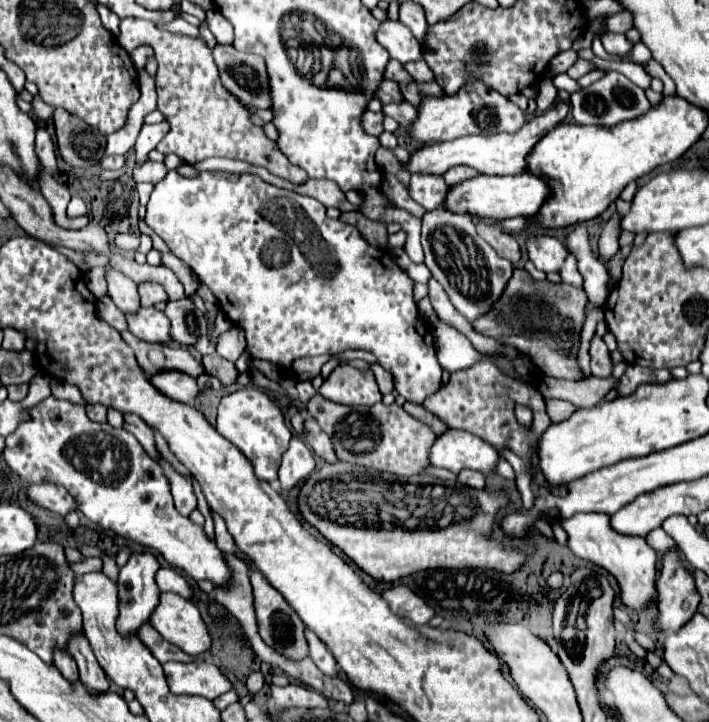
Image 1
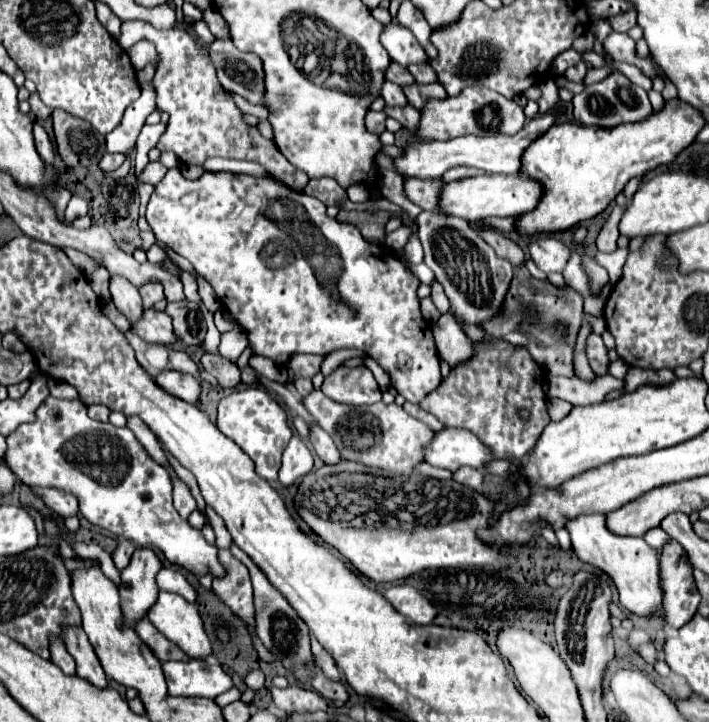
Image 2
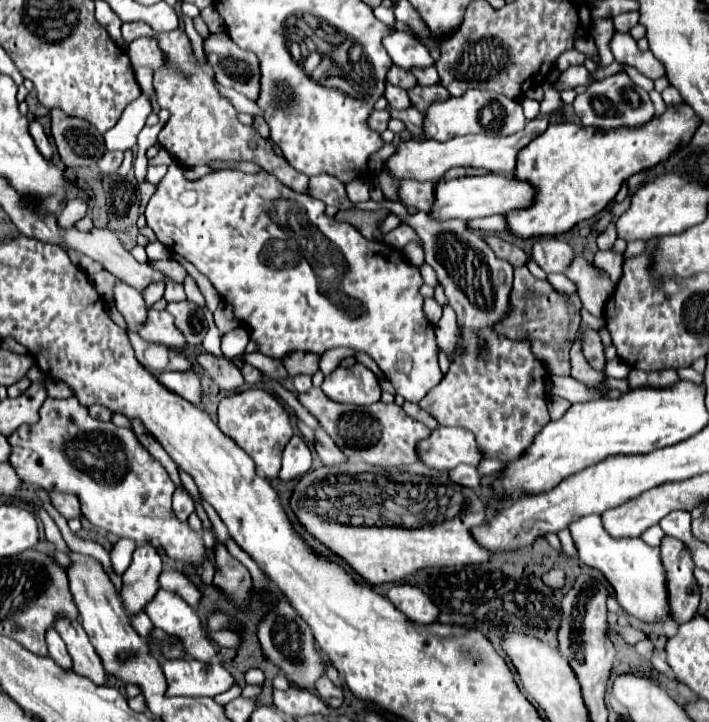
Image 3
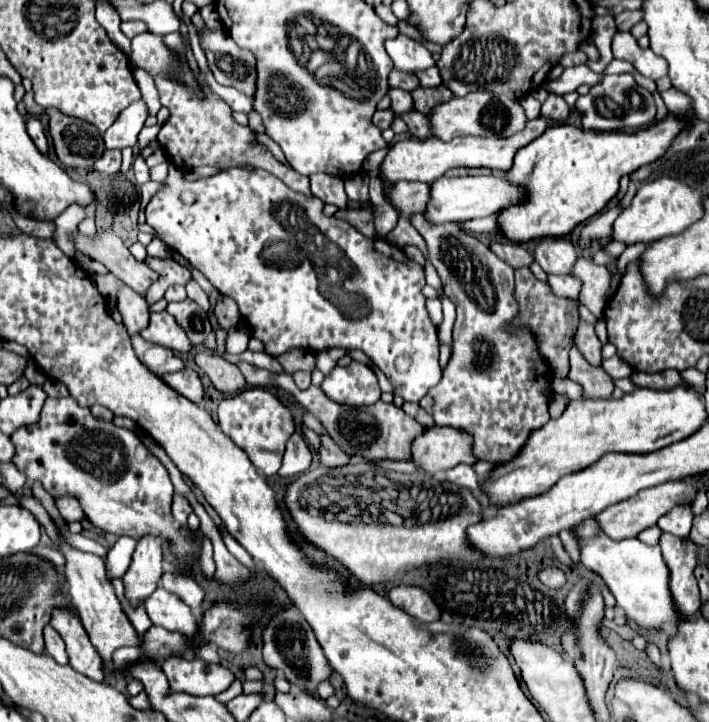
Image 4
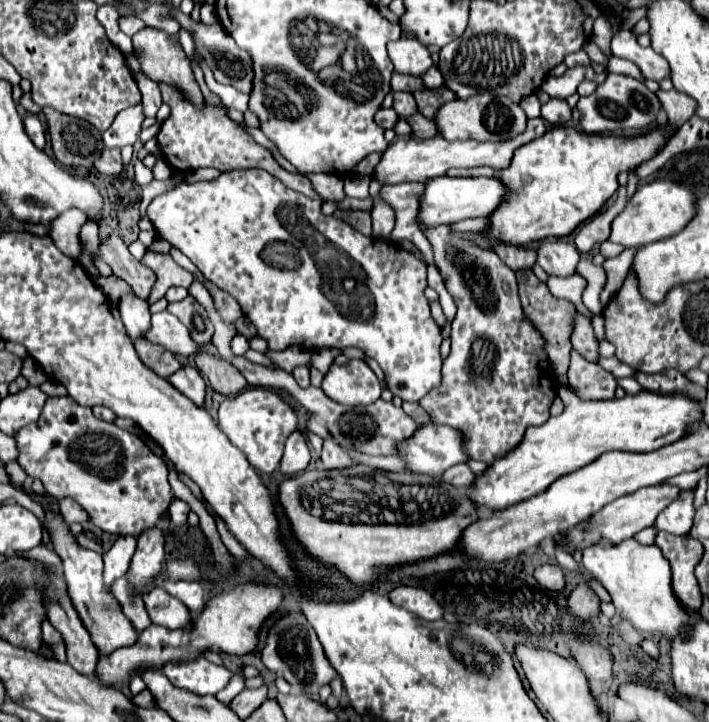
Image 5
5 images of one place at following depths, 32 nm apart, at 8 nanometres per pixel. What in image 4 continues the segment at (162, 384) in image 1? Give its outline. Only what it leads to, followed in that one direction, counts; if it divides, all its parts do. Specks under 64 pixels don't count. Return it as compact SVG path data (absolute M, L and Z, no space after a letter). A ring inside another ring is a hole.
M184 368L180 372L172 372L172 374L164 374L162 380L172 386L178 394L186 396L188 400L192 400L194 404L200 404L204 398L204 386L202 380L198 376L196 370L192 368Z

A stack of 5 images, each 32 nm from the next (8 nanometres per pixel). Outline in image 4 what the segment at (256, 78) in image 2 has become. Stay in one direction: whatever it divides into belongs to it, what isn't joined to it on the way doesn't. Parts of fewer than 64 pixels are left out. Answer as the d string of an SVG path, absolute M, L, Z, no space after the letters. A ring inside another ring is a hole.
M220 26L198 30L198 38L216 82L232 86L246 96L254 96L256 88L254 56L248 50L238 48L236 42Z

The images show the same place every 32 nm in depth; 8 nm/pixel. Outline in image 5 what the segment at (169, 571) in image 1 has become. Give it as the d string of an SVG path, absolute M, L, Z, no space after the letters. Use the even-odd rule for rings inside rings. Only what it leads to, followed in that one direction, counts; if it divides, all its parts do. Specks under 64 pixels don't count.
M168 582L164 584L164 588L174 594L174 598L178 598L182 604L188 606L188 610L192 614L200 612L204 608L204 590L200 588L200 584L192 584L192 582Z

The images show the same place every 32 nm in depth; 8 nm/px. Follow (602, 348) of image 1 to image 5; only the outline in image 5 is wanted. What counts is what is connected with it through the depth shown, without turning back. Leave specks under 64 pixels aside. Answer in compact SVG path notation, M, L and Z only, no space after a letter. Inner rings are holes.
M582 314L574 316L570 342L572 342L572 348L586 360L590 360L590 362L598 360L598 342L592 332L592 324L588 322L586 316L582 316Z

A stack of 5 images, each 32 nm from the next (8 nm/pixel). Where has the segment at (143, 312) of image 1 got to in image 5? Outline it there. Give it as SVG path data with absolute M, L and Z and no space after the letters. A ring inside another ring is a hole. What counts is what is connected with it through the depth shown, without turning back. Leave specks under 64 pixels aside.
M168 310L152 314L152 328L146 334L146 340L164 346L174 356L192 356L202 350L202 346L190 338L186 326L182 326L182 322L178 322L178 318L174 318Z

